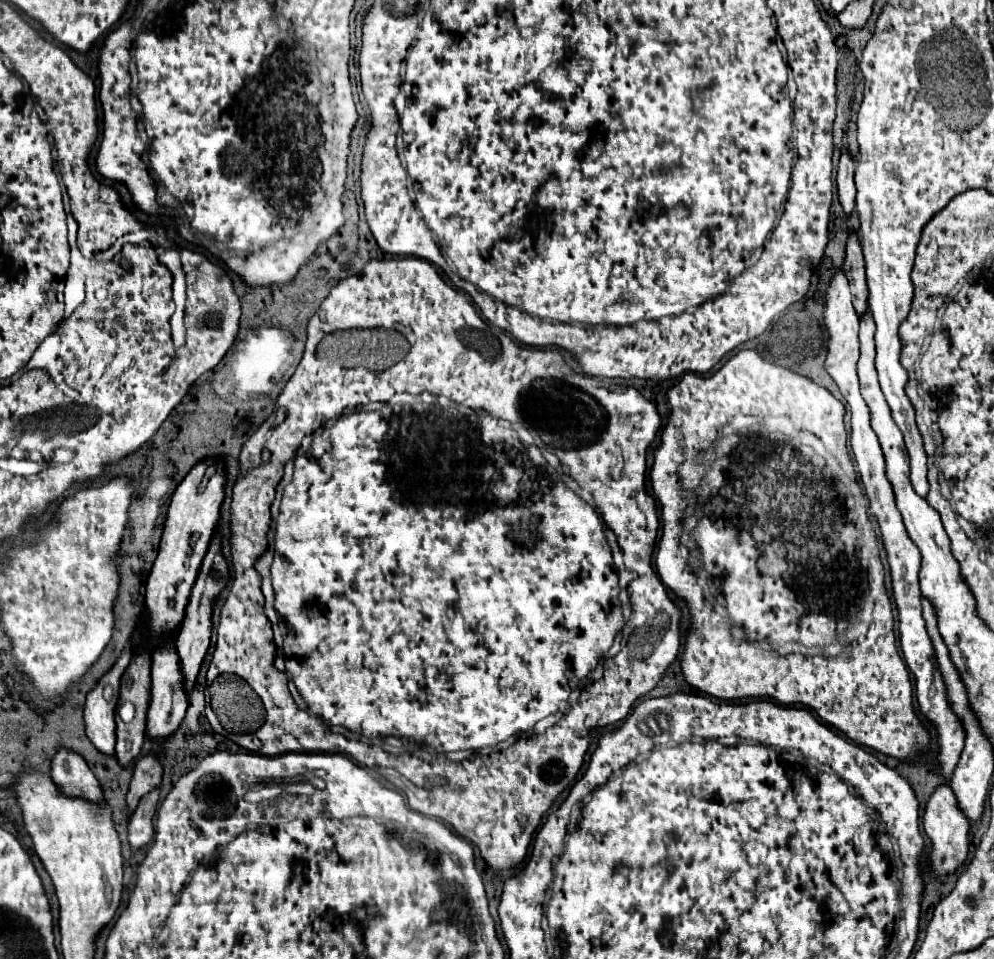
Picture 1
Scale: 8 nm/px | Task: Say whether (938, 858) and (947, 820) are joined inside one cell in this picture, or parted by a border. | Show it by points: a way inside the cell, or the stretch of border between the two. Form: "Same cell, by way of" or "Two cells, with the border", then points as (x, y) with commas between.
Same cell, by way of (944, 839)

